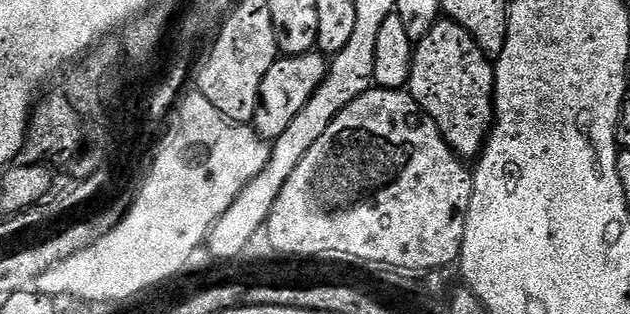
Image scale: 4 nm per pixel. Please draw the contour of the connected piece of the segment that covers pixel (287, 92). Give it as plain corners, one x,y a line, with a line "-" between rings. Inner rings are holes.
319,52
280,57
273,64
273,68
269,68
259,89
261,108
255,111
253,119
255,133
264,140
274,140
282,136
285,128
293,124
297,112
305,108
305,104
314,96
316,88
325,80
328,69
328,59

